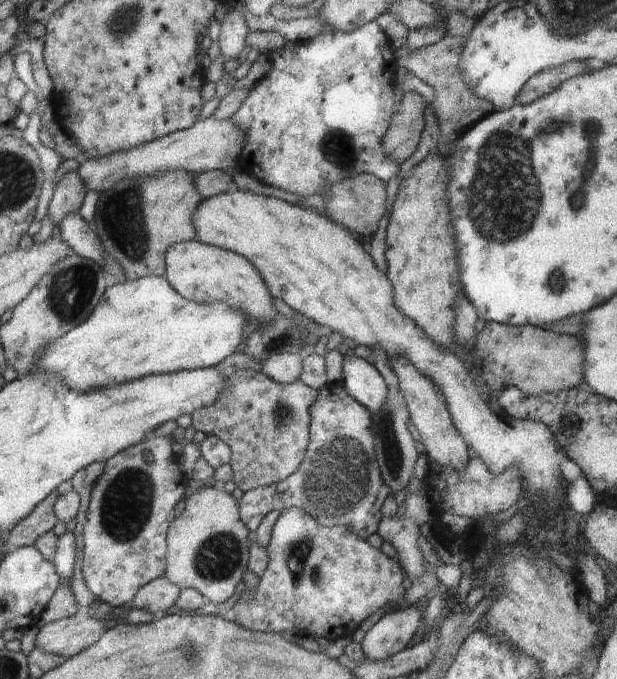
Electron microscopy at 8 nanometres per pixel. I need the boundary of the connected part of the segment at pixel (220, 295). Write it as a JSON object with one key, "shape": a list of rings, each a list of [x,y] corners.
{"shape":[[[197,239],[176,243],[165,255],[165,272],[169,283],[186,300],[198,304],[230,304],[230,308],[246,312],[250,321],[258,322],[259,326],[272,322],[276,316],[272,306],[272,294],[268,294],[262,276],[251,261],[238,253],[202,243]]]}

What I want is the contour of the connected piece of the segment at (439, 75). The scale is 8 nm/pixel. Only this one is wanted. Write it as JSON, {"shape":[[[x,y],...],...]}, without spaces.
{"shape":[[[453,12],[446,23],[445,35],[438,42],[435,42],[432,46],[428,46],[428,48],[420,48],[416,52],[410,52],[408,46],[404,43],[404,46],[396,51],[399,67],[406,68],[408,72],[420,78],[422,82],[434,88],[432,100],[427,100],[428,106],[434,108],[438,124],[440,125],[442,139],[449,143],[453,143],[456,138],[460,138],[460,135],[469,129],[478,118],[482,118],[484,114],[492,112],[492,102],[476,96],[470,90],[468,82],[464,80],[464,76],[460,74],[460,68],[458,68],[460,56],[462,56],[462,48],[468,42],[470,32],[472,32],[474,24],[480,18],[482,16],[468,18],[463,13]]]}

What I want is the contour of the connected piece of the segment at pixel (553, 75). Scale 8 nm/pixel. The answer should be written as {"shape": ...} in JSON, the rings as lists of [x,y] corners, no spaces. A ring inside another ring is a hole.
{"shape":[[[568,61],[561,65],[556,65],[539,72],[532,76],[518,93],[518,100],[521,100],[524,105],[533,103],[540,96],[548,96],[554,88],[562,86],[562,82],[568,82],[574,76],[588,74],[590,68],[584,61]]]}

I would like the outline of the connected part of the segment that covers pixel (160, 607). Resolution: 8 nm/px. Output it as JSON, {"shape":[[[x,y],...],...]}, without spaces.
{"shape":[[[165,576],[158,577],[142,586],[141,594],[132,605],[153,615],[163,615],[174,606],[180,591],[181,588]]]}

